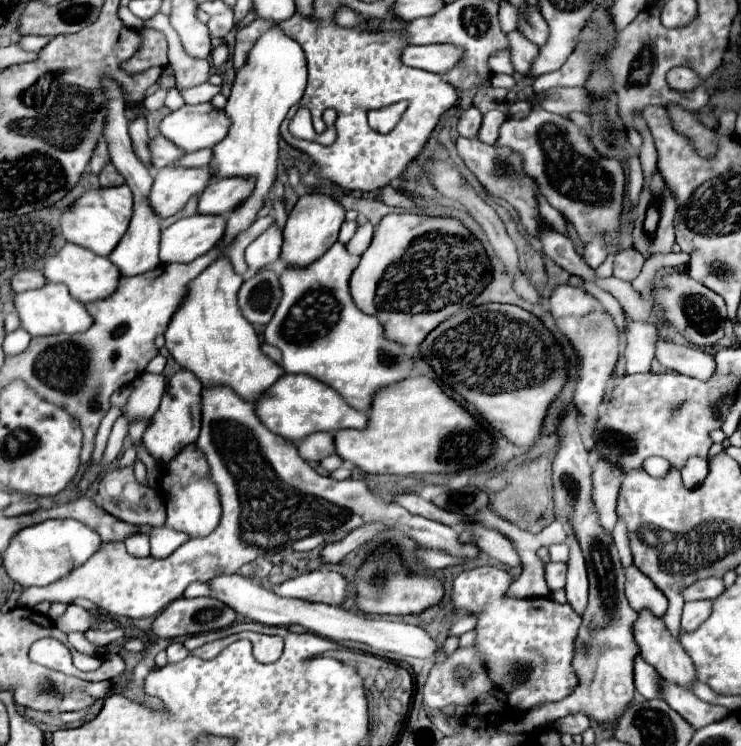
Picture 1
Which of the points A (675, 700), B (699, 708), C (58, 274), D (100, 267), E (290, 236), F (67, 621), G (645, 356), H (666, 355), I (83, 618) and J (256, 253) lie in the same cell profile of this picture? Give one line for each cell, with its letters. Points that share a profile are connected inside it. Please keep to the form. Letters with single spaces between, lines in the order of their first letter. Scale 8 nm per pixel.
A B
C D
E
F I
G
H
J

